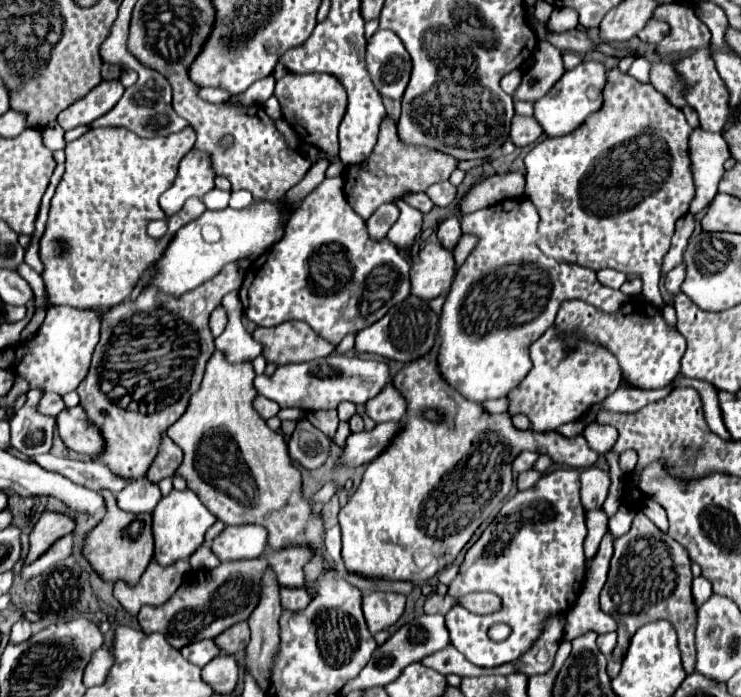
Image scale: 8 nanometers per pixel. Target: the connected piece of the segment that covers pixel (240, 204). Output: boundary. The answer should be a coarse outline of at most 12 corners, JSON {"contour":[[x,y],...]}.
{"contour":[[246,190],[232,192],[230,206],[240,210],[252,204],[252,194]]}

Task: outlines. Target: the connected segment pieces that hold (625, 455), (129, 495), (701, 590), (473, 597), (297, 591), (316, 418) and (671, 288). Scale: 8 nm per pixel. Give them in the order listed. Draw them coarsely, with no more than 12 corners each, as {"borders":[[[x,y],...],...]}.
{"borders":[[[634,450],[620,454],[619,464],[624,473],[633,471],[638,456]],[[148,478],[132,482],[116,496],[118,508],[132,514],[152,512],[160,502]],[[698,576],[692,582],[696,606],[712,596],[712,584]],[[490,592],[468,594],[460,606],[478,614],[490,614],[500,608],[500,598]],[[280,588],[282,610],[300,612],[310,596],[304,588]],[[336,410],[308,412],[312,426],[330,438],[338,428]],[[684,264],[668,272],[666,288],[672,296],[680,292],[686,268]]]}

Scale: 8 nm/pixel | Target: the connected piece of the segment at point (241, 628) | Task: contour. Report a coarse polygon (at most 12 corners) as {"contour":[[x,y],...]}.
{"contour":[[240,622],[220,636],[216,644],[224,654],[238,654],[250,640],[250,628]]}

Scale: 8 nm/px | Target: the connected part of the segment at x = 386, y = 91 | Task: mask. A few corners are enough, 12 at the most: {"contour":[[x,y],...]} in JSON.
{"contour":[[392,30],[366,48],[368,72],[382,96],[402,98],[412,60]]}

